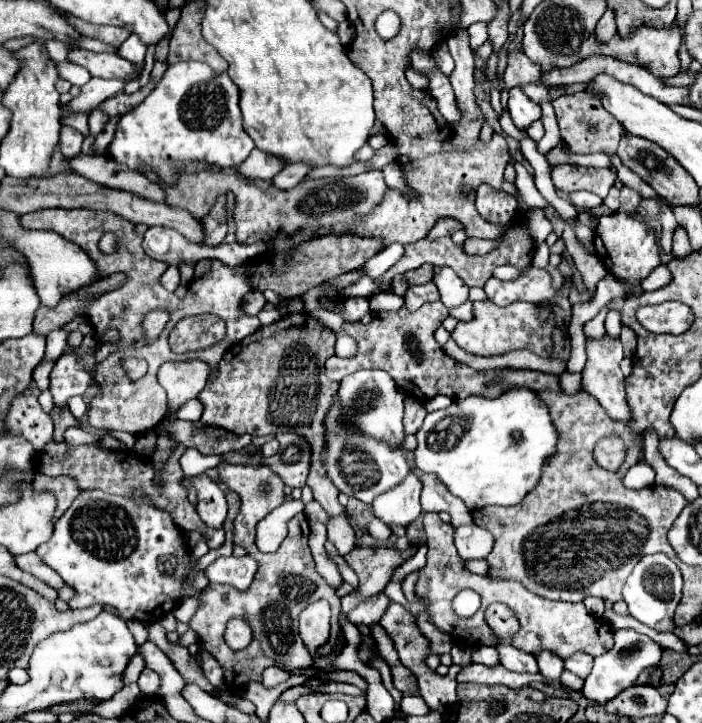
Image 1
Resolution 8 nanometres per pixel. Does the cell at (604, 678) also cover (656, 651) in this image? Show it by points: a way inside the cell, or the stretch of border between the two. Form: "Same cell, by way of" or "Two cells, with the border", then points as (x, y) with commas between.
Same cell, by way of (630, 671)

